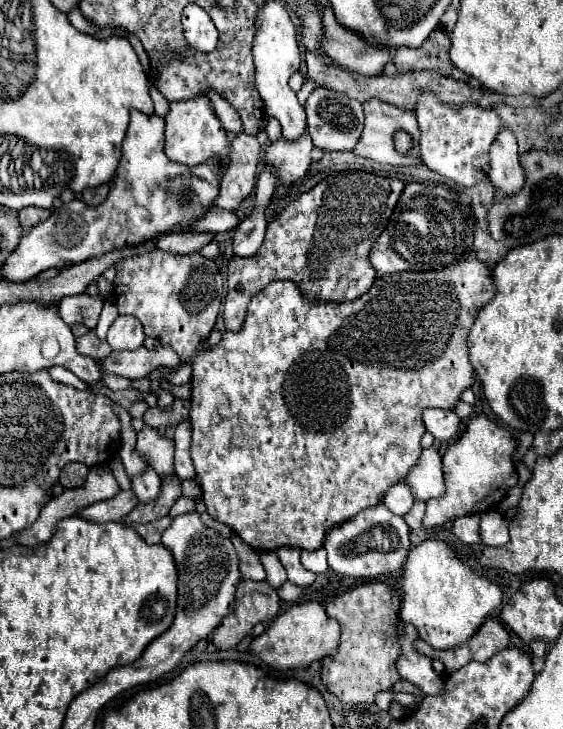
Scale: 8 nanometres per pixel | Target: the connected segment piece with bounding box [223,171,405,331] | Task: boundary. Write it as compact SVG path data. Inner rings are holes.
M343 171L343 173L331 173L321 183L317 183L311 191L291 201L285 207L285 211L267 225L263 245L253 257L243 257L243 259L233 257L229 261L227 299L223 307L225 329L227 331L241 329L251 297L275 279L295 281L301 293L311 301L347 301L347 299L361 297L371 287L373 279L377 277L377 271L367 261L369 249L373 241L379 237L379 233L385 229L403 187L405 183L401 179L381 177L381 175L365 173L365 171Z

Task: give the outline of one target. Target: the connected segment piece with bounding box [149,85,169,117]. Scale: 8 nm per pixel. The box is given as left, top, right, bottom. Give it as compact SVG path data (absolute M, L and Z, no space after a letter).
M149 85L149 93L151 95L151 99L153 103L155 103L155 113L159 115L159 117L165 117L165 113L167 113L167 105L169 105L169 101L159 93L159 90L153 85Z

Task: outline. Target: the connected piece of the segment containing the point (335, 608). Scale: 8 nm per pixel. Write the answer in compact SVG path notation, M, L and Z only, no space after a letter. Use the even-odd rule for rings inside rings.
M367 583L345 591L325 605L327 615L341 625L341 643L337 653L321 661L321 679L331 693L345 703L373 703L379 691L391 691L401 679L395 661L399 657L399 643L395 621L399 617L399 595L385 583Z

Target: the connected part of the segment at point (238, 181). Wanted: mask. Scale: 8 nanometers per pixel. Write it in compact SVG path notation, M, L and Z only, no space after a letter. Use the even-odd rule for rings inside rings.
M239 133L231 141L231 161L221 179L217 207L234 211L253 191L257 183L257 165L261 161L261 145L255 135Z

